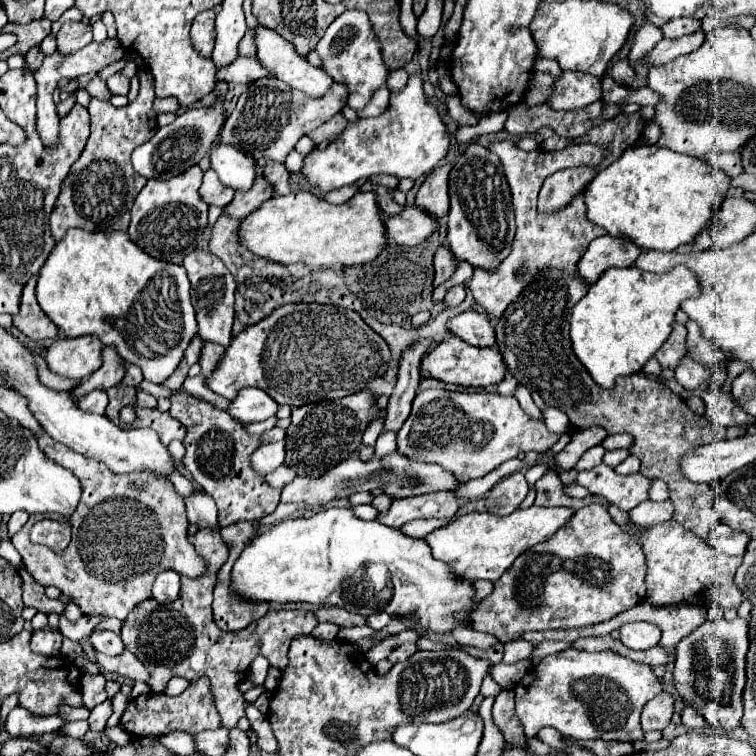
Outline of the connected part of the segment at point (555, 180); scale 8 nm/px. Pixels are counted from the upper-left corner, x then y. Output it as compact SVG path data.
M567 168L567 170L559 170L555 174L551 174L545 182L543 188L539 192L539 210L541 212L555 212L559 208L563 208L565 204L571 202L571 198L581 192L587 182L591 182L591 178L597 172L591 168Z

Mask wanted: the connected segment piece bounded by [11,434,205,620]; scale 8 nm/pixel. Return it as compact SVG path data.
M41 434L37 436L39 448L57 464L69 468L83 484L83 494L79 500L79 506L75 514L69 518L71 524L71 544L61 554L53 554L47 546L33 544L29 538L31 526L43 518L45 514L33 514L29 522L11 538L13 546L21 554L21 560L27 568L27 572L41 584L41 586L57 586L65 596L73 596L75 604L87 614L103 614L103 616L115 616L119 620L125 620L127 614L143 600L151 598L151 586L155 576L161 570L175 570L189 578L197 578L205 572L205 560L197 556L195 548L187 540L187 514L185 514L185 502L175 492L173 484L167 482L167 478L153 478L151 474L113 474L107 470L105 464L87 458L83 454L75 454L75 450L63 446L61 442L55 442L51 436Z

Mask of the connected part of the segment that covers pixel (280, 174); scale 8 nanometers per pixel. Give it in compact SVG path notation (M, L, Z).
M267 162L265 164L265 176L269 178L267 182L273 186L275 190L275 196L287 196L291 192L291 186L289 186L289 172L283 164L277 164L277 162Z

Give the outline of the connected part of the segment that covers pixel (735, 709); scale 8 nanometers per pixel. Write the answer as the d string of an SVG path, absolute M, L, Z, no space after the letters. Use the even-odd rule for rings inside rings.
M735 618L733 622L705 622L695 632L685 636L675 648L673 676L681 698L695 706L711 726L725 732L733 732L741 724L741 692L745 686L747 646L747 620Z

